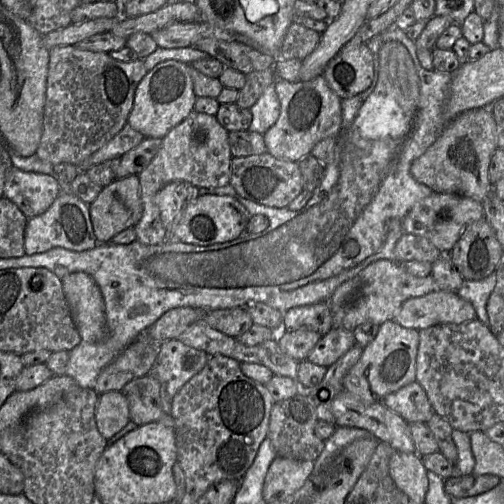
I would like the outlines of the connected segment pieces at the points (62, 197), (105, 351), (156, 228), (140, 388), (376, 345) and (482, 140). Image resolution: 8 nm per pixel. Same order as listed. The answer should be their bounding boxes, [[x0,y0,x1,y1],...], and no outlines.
[[24,193,98,255],[65,339,120,389],[134,111,231,245],[121,374,173,427],[344,320,419,404],[410,109,497,202]]

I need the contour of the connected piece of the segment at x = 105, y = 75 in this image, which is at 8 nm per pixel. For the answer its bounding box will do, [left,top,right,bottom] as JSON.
[35,45,148,166]

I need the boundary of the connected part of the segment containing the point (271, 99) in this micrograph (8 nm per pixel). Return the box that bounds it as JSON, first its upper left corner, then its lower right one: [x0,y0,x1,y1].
[247,85,280,135]

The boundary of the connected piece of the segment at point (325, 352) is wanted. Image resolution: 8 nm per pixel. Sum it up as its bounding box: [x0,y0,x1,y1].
[306,328,356,368]

